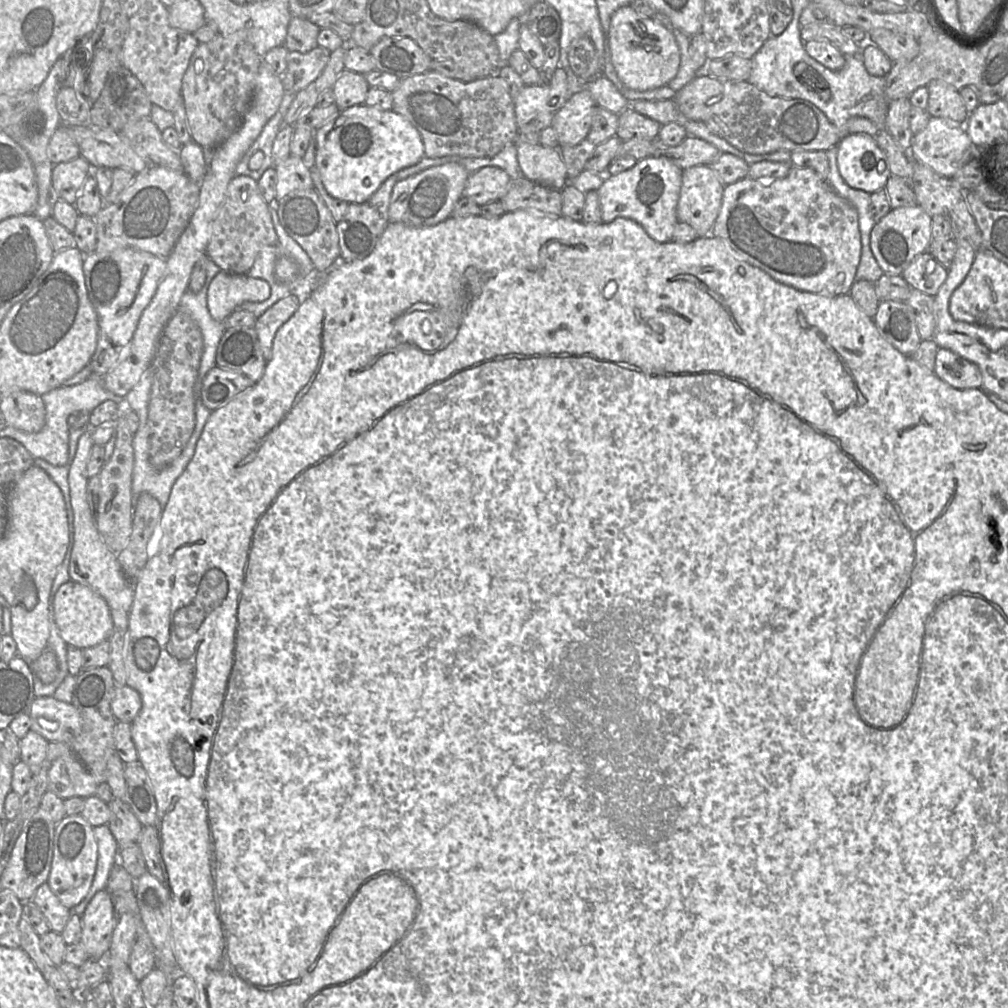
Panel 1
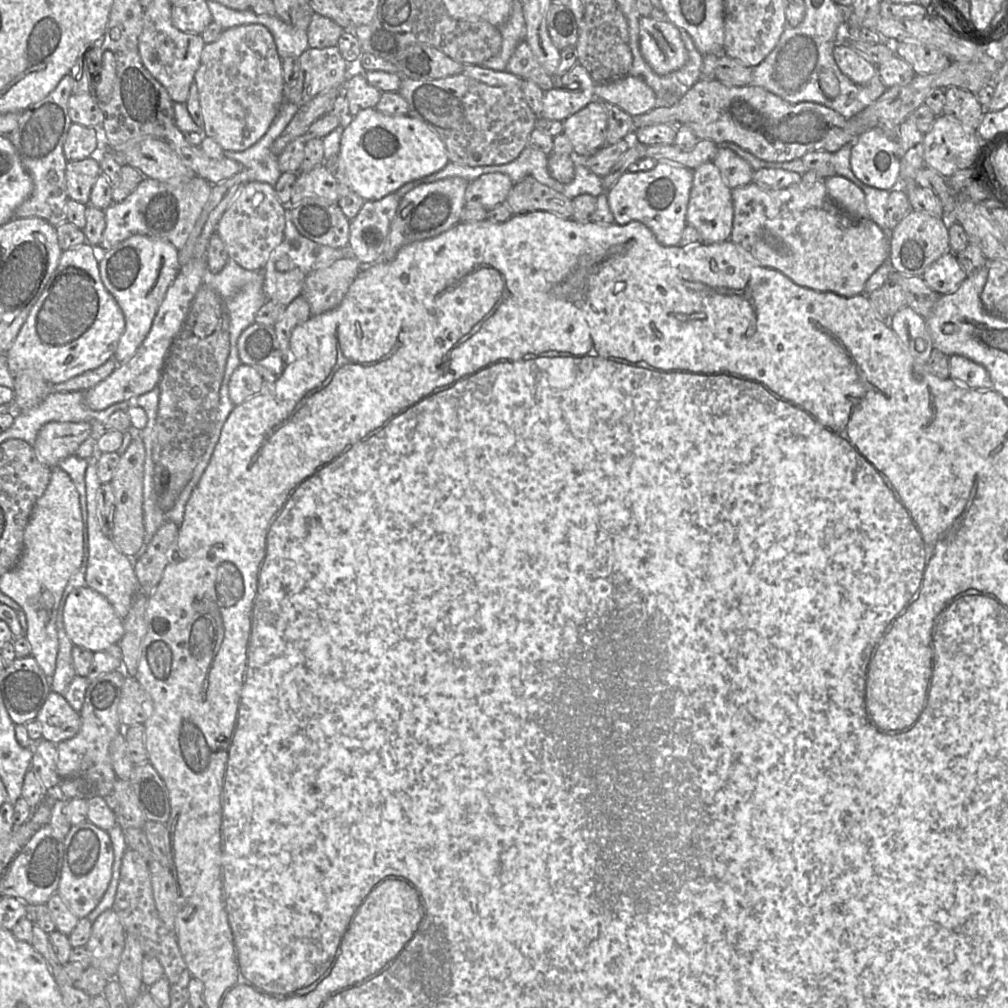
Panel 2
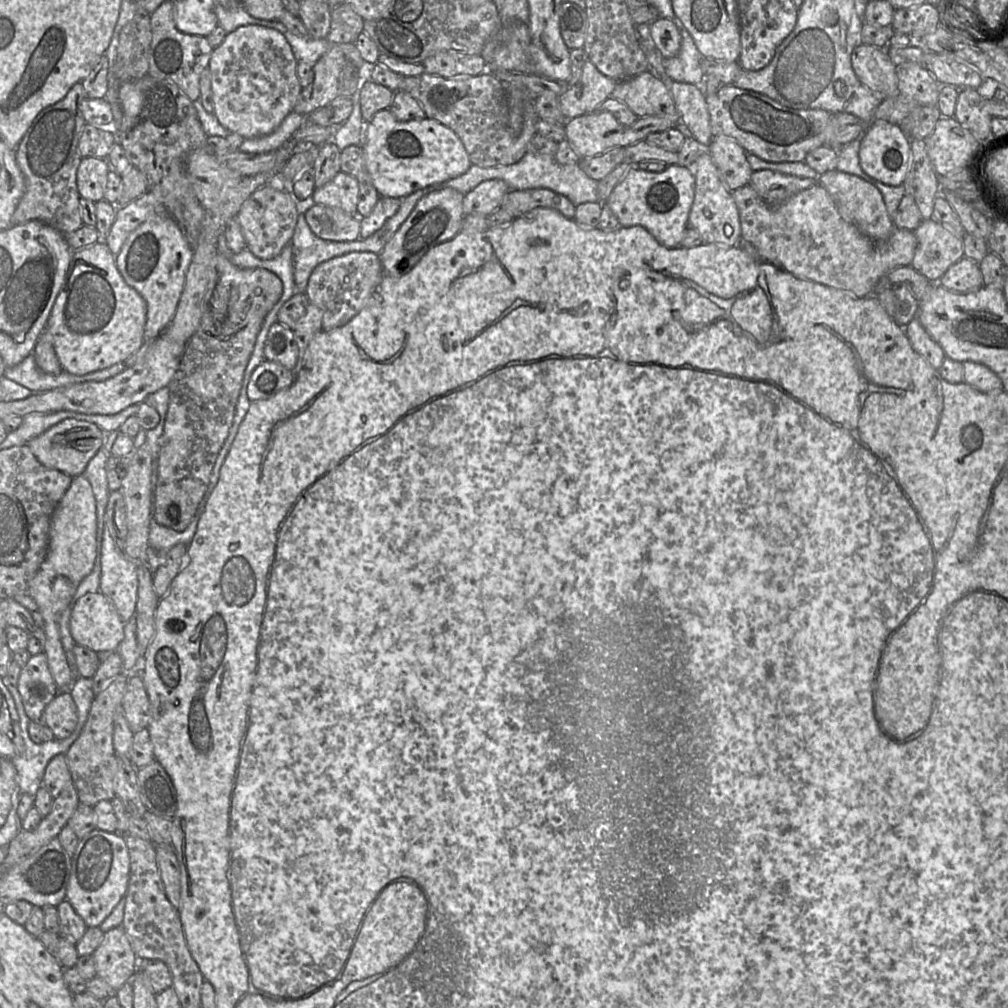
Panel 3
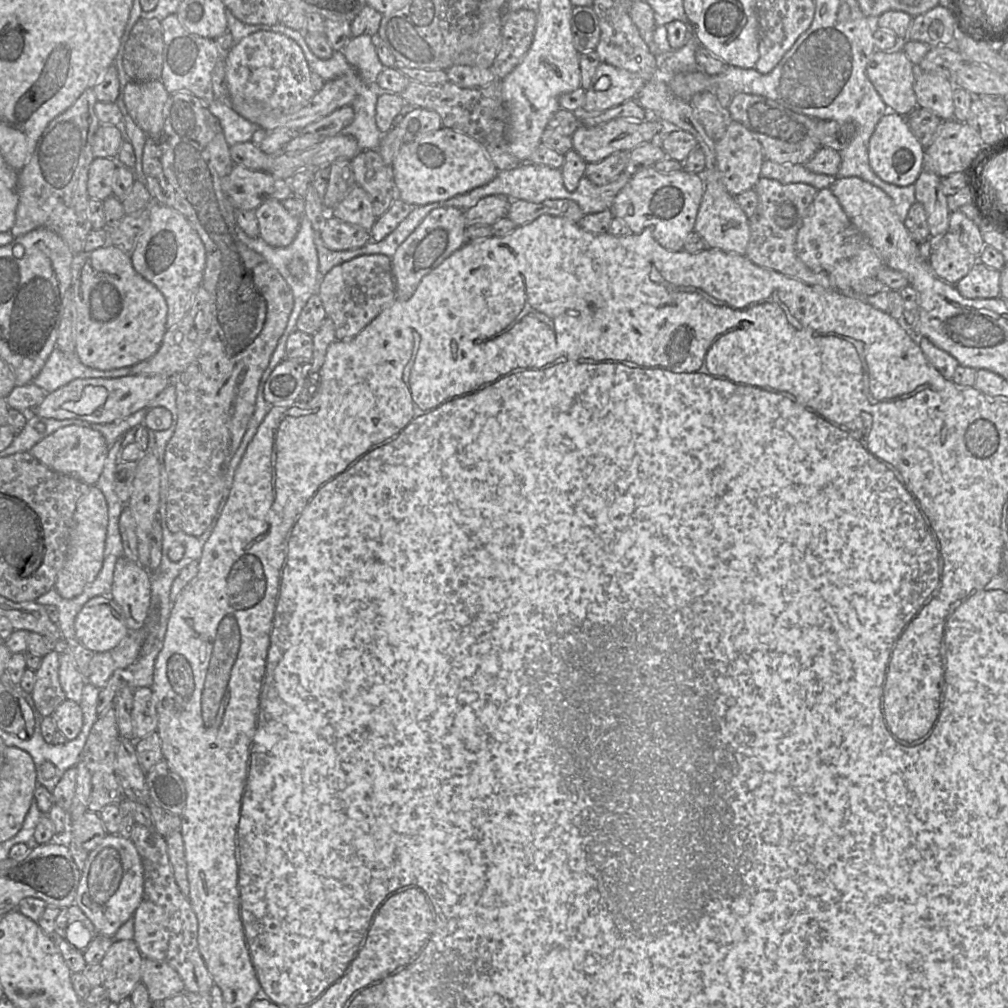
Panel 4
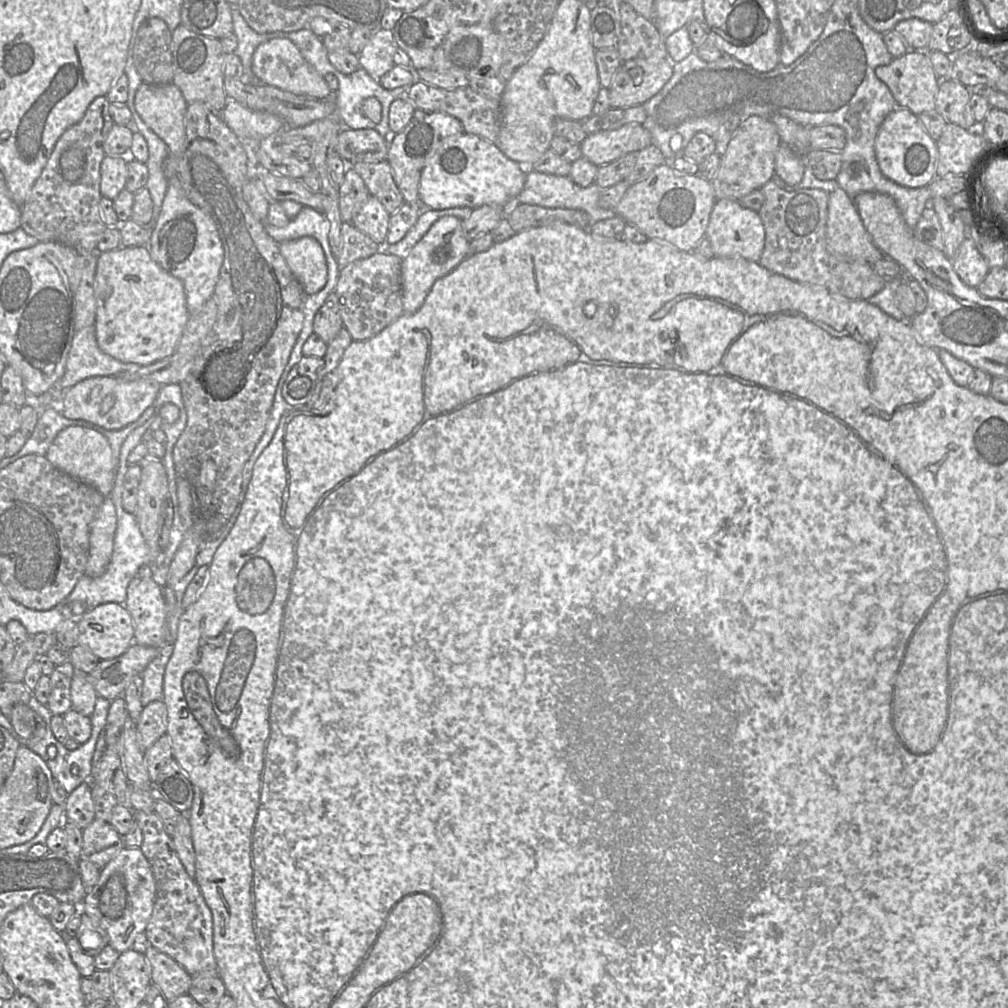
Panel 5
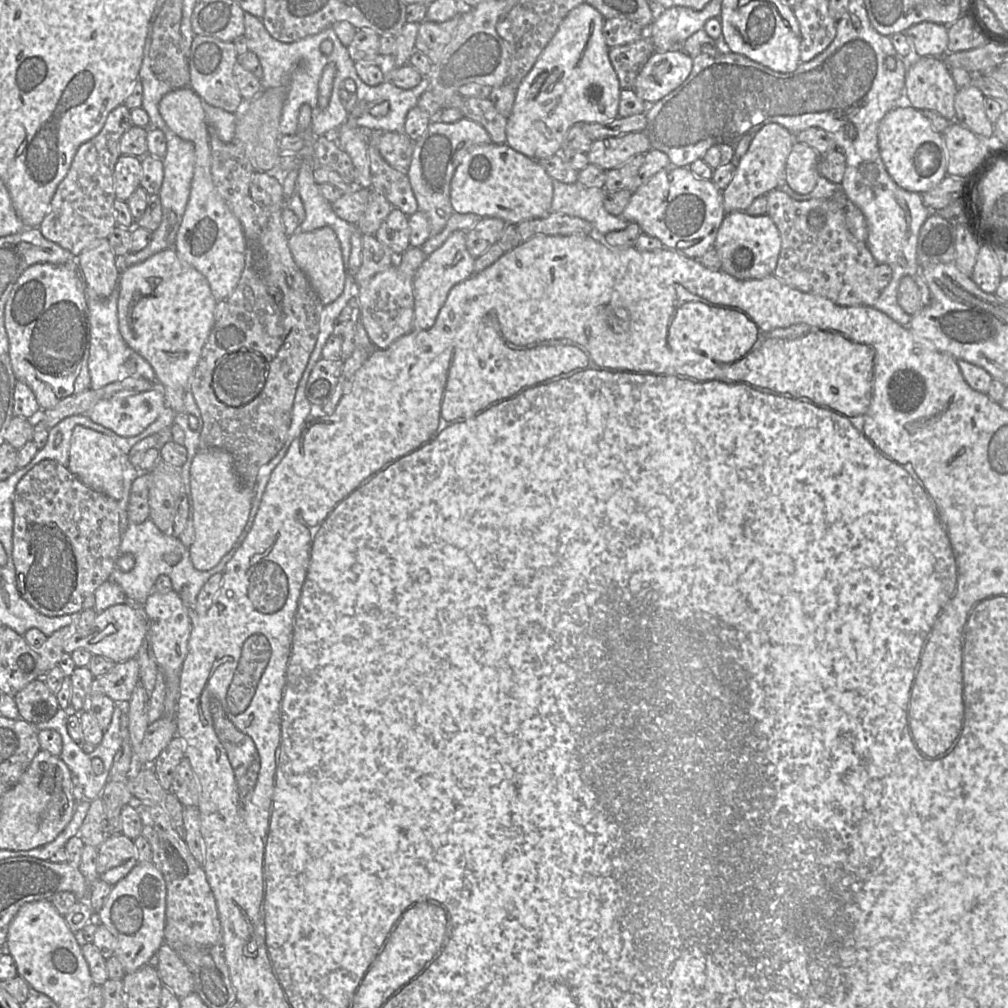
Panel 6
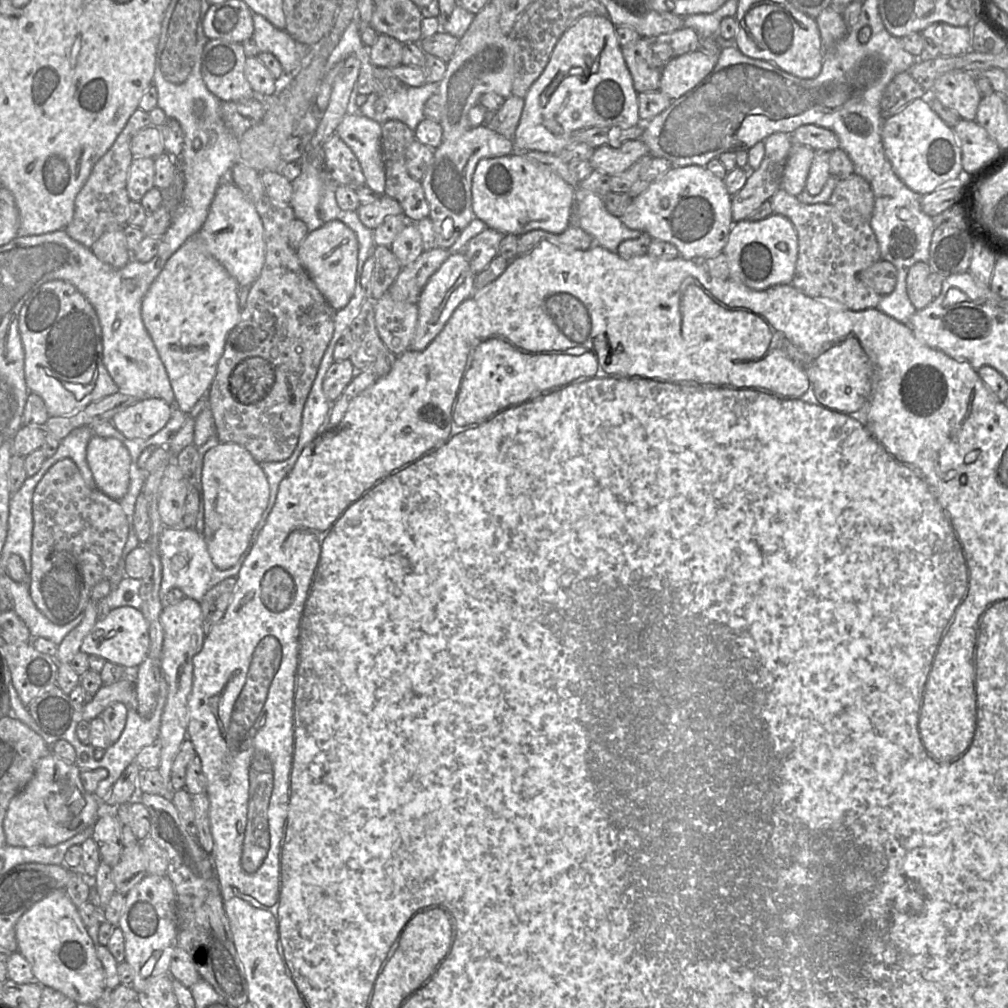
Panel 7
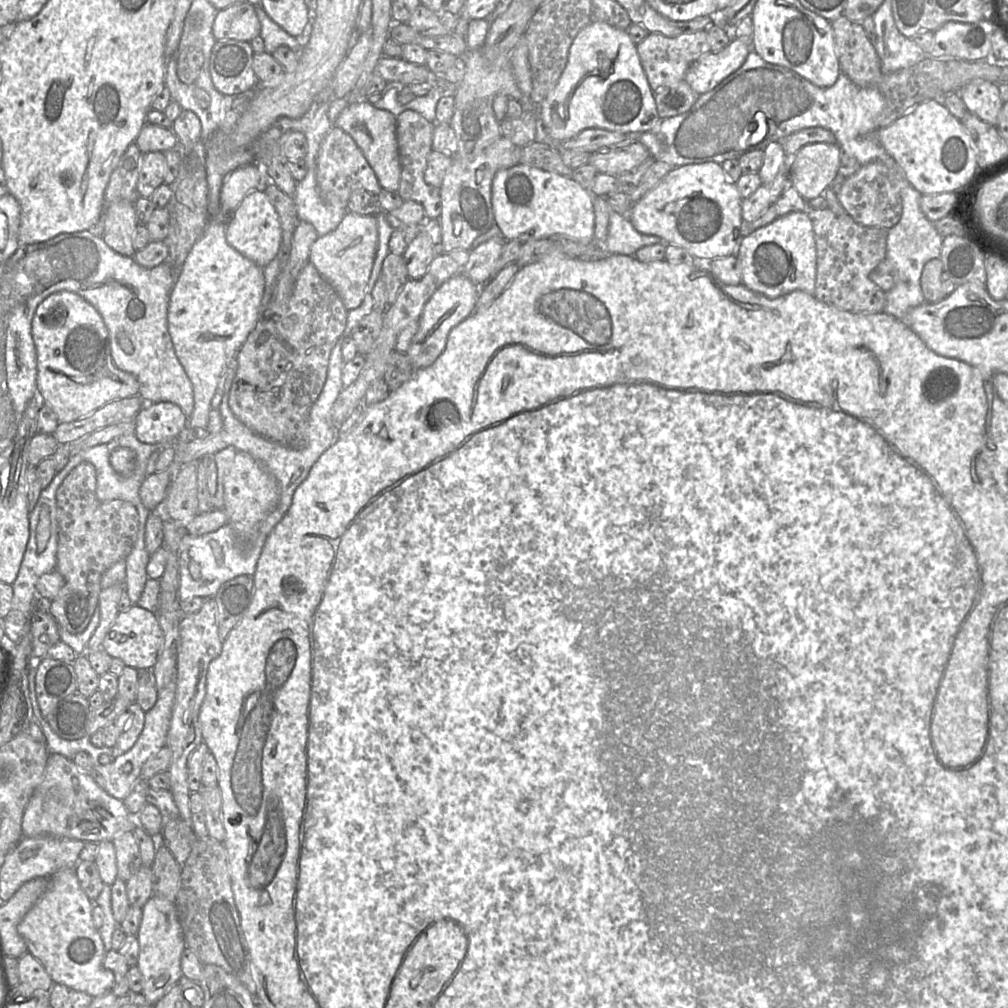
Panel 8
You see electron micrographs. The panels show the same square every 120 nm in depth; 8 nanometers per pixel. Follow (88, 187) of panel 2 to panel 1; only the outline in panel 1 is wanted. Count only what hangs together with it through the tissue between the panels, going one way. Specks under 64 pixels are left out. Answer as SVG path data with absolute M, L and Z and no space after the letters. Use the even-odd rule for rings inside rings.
M82 156L55 164L52 169L52 186L58 200L74 204L91 170L92 166Z

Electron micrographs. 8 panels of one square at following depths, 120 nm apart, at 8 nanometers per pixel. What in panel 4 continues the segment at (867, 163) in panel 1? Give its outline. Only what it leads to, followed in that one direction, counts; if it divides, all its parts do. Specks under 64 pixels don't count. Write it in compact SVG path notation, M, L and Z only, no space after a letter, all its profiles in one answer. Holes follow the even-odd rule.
M889 111L880 119L870 138L868 147L869 164L883 181L897 186L914 185L924 167L925 147L909 128L907 119Z

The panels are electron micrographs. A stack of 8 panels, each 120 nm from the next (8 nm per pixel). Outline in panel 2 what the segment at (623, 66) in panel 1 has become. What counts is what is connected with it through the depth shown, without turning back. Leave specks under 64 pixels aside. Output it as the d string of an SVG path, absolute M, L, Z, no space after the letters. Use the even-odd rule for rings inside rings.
M640 17L639 47L646 62L658 75L669 75L681 69L686 62L680 29L668 20Z

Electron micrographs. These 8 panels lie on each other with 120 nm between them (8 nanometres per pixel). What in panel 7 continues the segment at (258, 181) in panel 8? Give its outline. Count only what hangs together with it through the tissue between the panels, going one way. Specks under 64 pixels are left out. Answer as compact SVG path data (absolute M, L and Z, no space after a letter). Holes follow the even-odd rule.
M199 233L192 235L167 261L142 300L141 317L167 371L175 404L188 414L214 380L228 333L240 321L239 285L209 253Z

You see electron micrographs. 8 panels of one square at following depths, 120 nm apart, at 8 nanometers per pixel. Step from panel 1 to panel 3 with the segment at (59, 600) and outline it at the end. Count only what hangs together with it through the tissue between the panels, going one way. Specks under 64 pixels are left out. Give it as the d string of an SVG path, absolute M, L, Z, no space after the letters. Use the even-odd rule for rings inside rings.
M90 592L75 603L70 630L76 644L99 655L117 651L124 638L125 622L101 592Z

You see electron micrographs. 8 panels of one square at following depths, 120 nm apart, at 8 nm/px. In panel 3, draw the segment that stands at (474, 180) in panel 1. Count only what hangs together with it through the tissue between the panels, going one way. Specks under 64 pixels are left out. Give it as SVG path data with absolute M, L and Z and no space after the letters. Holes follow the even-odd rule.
M489 179L479 183L464 196L464 216L468 214L488 216L502 205L504 196L509 190L508 184L501 179Z

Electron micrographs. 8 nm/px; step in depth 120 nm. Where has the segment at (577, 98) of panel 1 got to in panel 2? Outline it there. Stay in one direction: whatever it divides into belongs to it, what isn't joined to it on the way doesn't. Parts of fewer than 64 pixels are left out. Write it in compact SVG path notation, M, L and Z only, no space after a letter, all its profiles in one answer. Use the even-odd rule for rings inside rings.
M592 100L587 106L572 114L563 121L563 134L573 146L574 156L578 159L586 159L594 155L606 145L608 115L602 101Z

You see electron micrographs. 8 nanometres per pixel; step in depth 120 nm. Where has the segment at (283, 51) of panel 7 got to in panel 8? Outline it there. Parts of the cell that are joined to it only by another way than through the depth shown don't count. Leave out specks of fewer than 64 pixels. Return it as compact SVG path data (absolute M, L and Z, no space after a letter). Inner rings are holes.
M255 6L256 14L261 24L260 37L264 41L265 52L272 53L280 46L288 46L294 51L300 52L302 39L292 36L281 26L274 22L260 6Z

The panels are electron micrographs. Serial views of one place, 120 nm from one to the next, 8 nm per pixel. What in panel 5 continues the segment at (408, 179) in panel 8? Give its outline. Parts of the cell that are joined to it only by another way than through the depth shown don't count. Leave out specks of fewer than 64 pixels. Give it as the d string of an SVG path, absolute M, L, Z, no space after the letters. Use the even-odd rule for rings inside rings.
M387 161L362 162L352 166L363 179L370 194L382 203L390 215L394 214L405 203Z

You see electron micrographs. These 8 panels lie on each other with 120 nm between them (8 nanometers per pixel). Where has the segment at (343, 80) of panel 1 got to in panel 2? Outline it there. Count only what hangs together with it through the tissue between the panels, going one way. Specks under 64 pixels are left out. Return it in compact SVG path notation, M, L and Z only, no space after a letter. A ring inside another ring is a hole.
M364 75L352 76L347 80L340 94L345 95L349 111L355 116L367 108L375 108L381 98L381 91L370 85Z

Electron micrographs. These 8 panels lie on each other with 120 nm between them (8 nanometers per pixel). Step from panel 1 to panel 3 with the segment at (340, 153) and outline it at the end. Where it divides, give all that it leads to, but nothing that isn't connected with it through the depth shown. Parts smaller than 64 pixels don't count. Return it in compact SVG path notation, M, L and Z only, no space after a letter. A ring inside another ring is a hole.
M388 109L378 111L367 123L365 142L361 147L367 170L380 197L405 198L417 190L456 178L472 165L463 142L452 129L429 118L399 121Z

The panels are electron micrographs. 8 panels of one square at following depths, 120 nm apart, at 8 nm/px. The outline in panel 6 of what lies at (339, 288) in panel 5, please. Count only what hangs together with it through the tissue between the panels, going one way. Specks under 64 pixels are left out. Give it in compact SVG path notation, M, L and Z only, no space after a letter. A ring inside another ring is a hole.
M397 260L395 265L375 275L365 285L358 286L357 299L365 330L378 349L386 349L412 331L415 303L413 281L399 271Z

